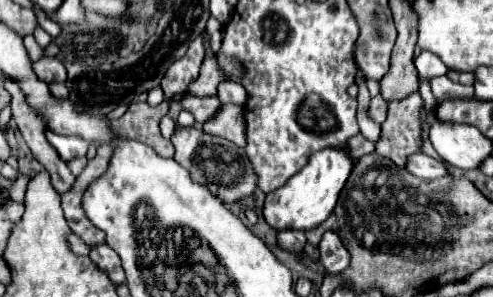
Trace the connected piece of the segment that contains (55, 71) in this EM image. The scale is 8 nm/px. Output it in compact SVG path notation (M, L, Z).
M42 57L34 63L36 75L46 83L64 83L66 81L66 67L56 57Z

